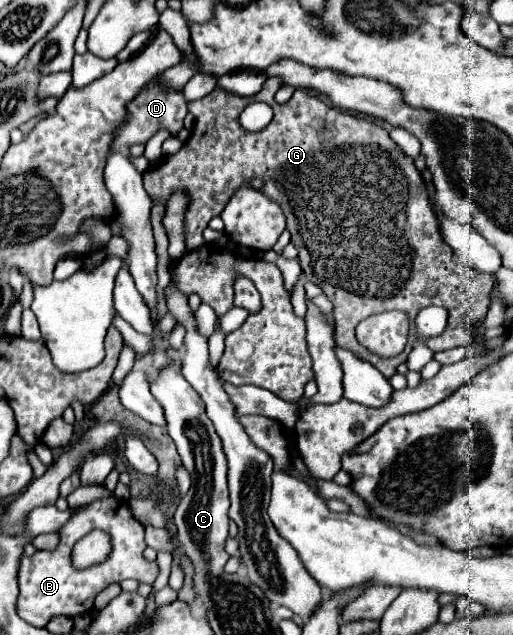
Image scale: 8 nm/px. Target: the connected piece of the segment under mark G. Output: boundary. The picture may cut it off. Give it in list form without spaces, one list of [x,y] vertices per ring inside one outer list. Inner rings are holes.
[[[268,77],[262,91],[252,97],[238,97],[226,93],[224,89],[214,89],[210,95],[190,101],[188,111],[196,117],[190,141],[176,155],[162,157],[152,169],[146,169],[144,189],[152,201],[166,205],[172,193],[184,191],[188,195],[188,209],[184,213],[184,235],[189,251],[202,247],[205,243],[203,231],[214,215],[220,215],[228,199],[238,187],[256,187],[270,195],[286,215],[288,231],[292,233],[292,245],[298,249],[298,259],[302,273],[308,281],[322,287],[324,295],[334,303],[334,327],[336,327],[336,345],[348,349],[356,357],[372,363],[386,379],[390,379],[398,365],[406,361],[414,343],[418,341],[416,315],[420,309],[438,305],[448,311],[448,325],[442,335],[426,339],[426,345],[432,351],[446,351],[460,345],[470,345],[478,339],[486,311],[490,305],[490,291],[496,285],[496,277],[490,273],[478,273],[474,267],[464,267],[462,263],[452,261],[454,251],[446,245],[440,233],[440,221],[428,205],[428,189],[422,181],[420,171],[414,167],[414,161],[400,151],[400,147],[390,139],[388,131],[376,123],[342,113],[338,107],[326,105],[316,95],[308,95],[302,89],[296,89],[292,99],[284,105],[274,101],[274,77]],[[254,101],[262,101],[272,107],[274,117],[268,127],[258,133],[244,133],[238,127],[240,111]],[[402,309],[410,317],[410,335],[406,349],[392,357],[382,359],[364,351],[354,337],[354,327],[372,313]]]

